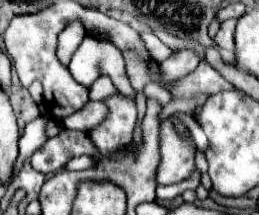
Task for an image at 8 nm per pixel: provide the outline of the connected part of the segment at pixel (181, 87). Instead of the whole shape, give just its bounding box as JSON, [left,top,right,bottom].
[170,60,234,98]

